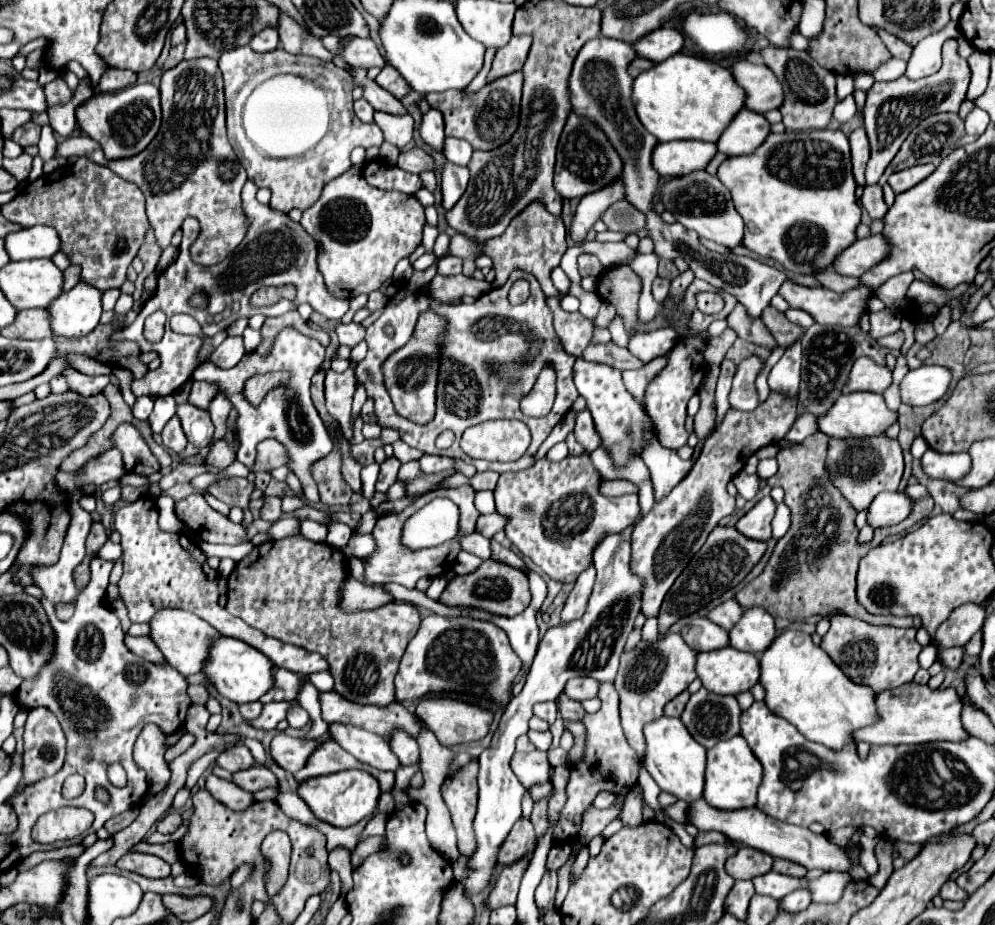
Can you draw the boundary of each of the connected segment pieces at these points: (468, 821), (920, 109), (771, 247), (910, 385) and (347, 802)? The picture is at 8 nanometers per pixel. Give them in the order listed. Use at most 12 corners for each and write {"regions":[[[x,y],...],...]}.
{"regions":[[[478,762],[442,784],[458,850],[476,848],[472,820],[478,800]],[[956,38],[926,78],[866,92],[866,180],[878,180],[920,120],[958,112],[970,68]],[[770,134],[718,168],[744,246],[816,276],[856,242],[848,138]],[[946,366],[910,370],[902,402],[928,406],[938,402],[952,382]],[[368,770],[302,782],[316,818],[348,828],[376,812],[382,790]]]}

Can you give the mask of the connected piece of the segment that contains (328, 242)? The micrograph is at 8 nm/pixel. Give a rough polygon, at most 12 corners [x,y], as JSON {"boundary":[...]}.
{"boundary":[[330,180],[300,224],[326,290],[378,290],[422,242],[416,196]]}

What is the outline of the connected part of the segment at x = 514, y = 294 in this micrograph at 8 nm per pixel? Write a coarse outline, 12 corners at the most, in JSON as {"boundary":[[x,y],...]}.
{"boundary":[[516,280],[510,302],[522,304],[528,298],[528,282]]}

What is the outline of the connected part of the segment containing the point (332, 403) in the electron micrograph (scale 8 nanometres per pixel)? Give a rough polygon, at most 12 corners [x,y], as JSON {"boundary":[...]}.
{"boundary":[[352,370],[326,372],[326,410],[352,440]]}

